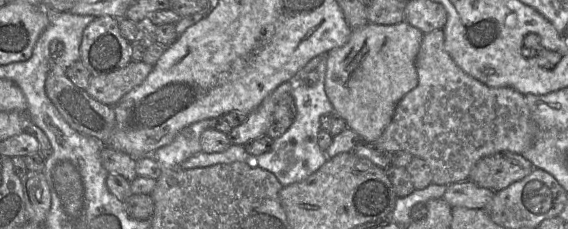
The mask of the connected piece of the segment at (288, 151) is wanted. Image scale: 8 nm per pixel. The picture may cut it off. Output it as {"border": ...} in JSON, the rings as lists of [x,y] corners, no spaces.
{"border":[[[326,56],[319,62],[316,71],[318,81],[312,86],[296,83],[289,94],[296,104],[296,116],[292,125],[280,137],[274,139],[273,147],[269,152],[253,158],[260,168],[272,172],[283,187],[301,182],[319,170],[328,160],[324,151],[318,145],[318,133],[320,132],[320,117],[322,115],[335,114],[334,108],[325,93]]]}

